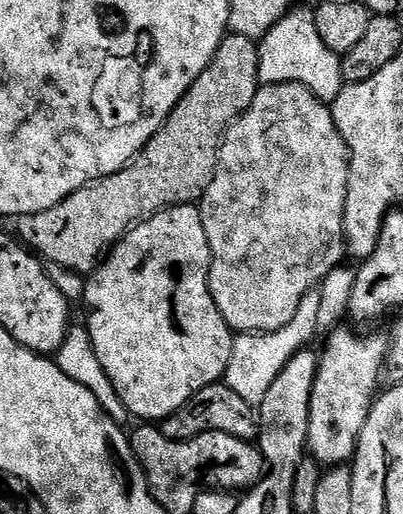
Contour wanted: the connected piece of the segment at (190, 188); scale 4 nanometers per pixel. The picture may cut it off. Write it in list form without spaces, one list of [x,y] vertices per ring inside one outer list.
[[[227,34],[220,42],[204,74],[200,74],[200,78],[192,82],[192,86],[186,91],[184,98],[180,98],[180,102],[172,110],[164,126],[134,157],[133,162],[115,176],[109,176],[88,185],[87,188],[76,190],[76,194],[52,206],[52,210],[21,217],[17,221],[19,232],[17,235],[21,243],[37,253],[46,264],[55,264],[79,274],[93,272],[110,249],[142,221],[155,216],[158,212],[163,212],[165,208],[201,201],[214,177],[218,147],[226,137],[226,129],[244,114],[244,110],[248,110],[248,106],[252,106],[259,87],[258,44],[248,38]]]

